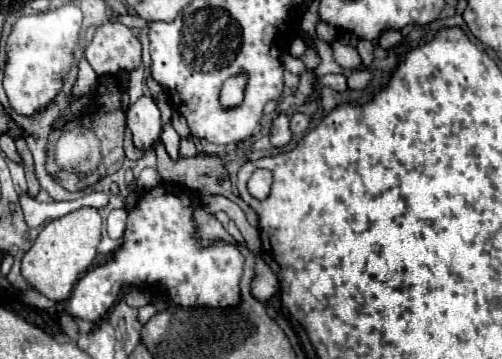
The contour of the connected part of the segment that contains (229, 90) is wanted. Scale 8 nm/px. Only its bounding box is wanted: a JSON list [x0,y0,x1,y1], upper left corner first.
[220,73,248,109]

